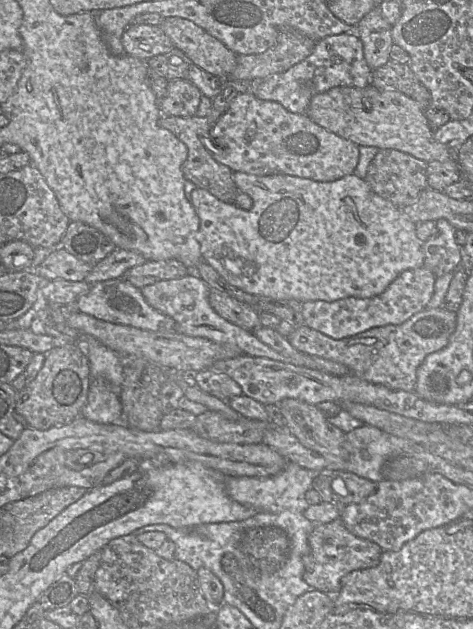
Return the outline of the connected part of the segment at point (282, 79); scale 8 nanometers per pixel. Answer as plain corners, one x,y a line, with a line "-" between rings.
349,31
317,41
312,53
304,60
282,73
251,84
250,90
259,99
276,101
290,112
305,114
314,95
337,86
366,87
370,84
372,71
365,60
361,39

